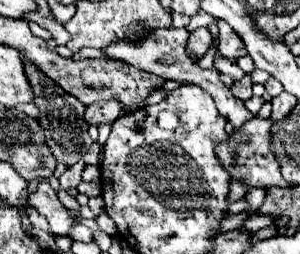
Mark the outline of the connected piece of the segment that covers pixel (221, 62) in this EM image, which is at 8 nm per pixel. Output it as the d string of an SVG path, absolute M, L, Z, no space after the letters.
M217 55L217 59L215 59L215 69L223 75L229 75L233 81L245 77L245 71L241 71L233 59L225 59L221 55Z

